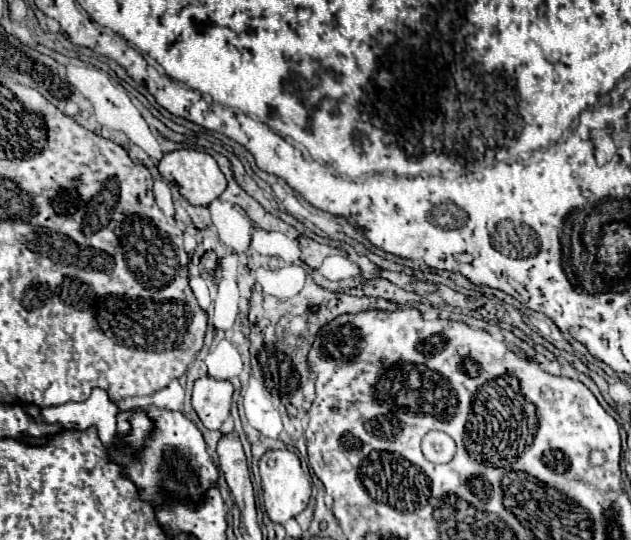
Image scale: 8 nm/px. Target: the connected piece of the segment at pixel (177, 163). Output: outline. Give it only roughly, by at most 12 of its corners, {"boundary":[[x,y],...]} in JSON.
{"boundary":[[208,152],[164,154],[160,174],[192,206],[208,206],[226,178]]}

